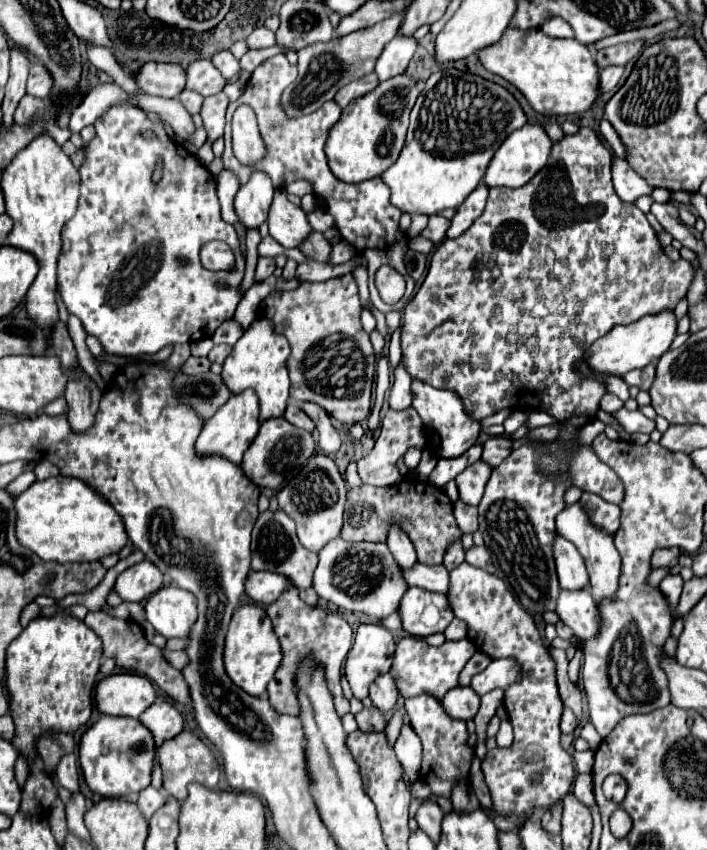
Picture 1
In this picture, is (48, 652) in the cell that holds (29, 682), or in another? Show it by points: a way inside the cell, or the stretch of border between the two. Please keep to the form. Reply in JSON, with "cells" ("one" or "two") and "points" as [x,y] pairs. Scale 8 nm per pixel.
{"cells":"one","points":[[38,667]]}

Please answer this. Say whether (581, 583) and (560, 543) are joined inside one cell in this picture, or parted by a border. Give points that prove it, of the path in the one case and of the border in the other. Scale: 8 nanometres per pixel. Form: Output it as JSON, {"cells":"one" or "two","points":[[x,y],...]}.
{"cells":"one","points":[[572,554]]}

